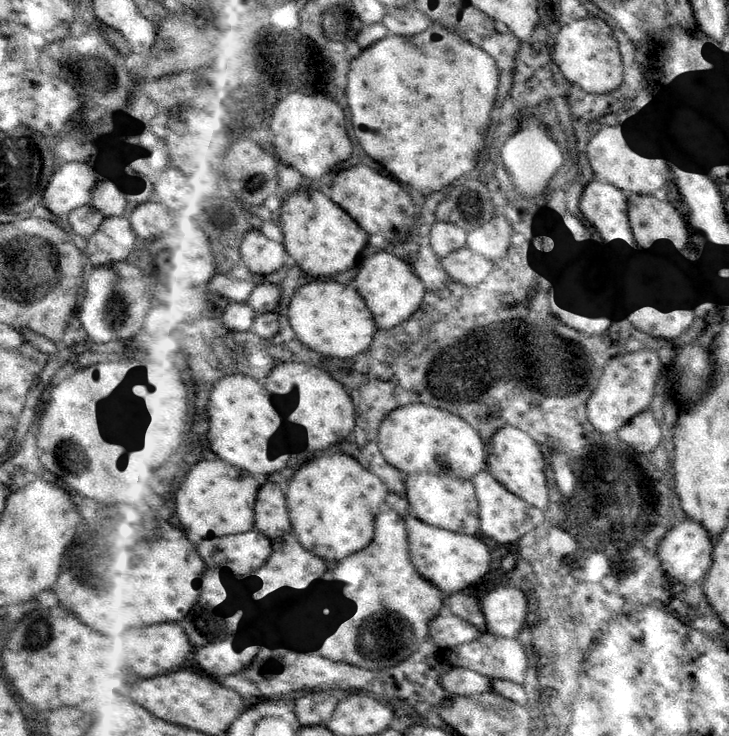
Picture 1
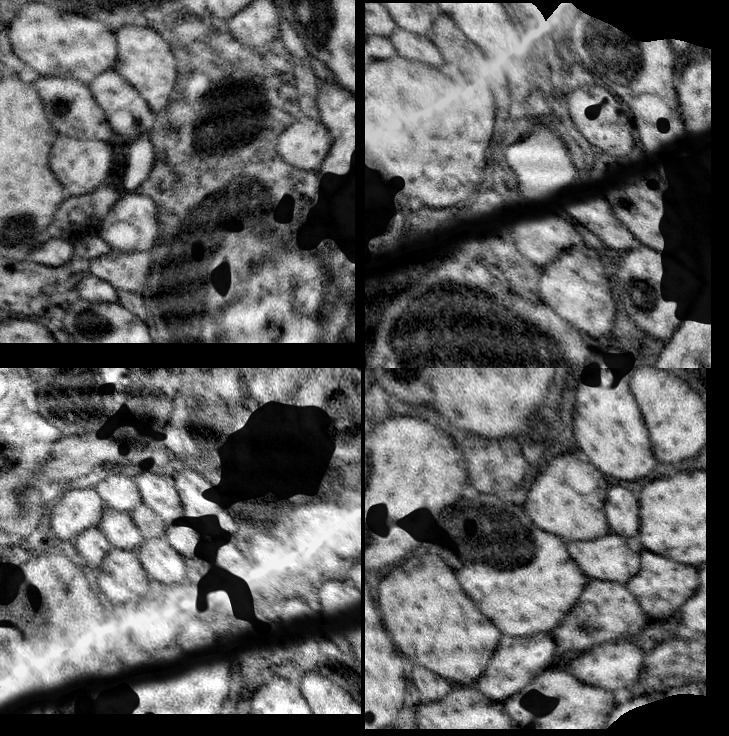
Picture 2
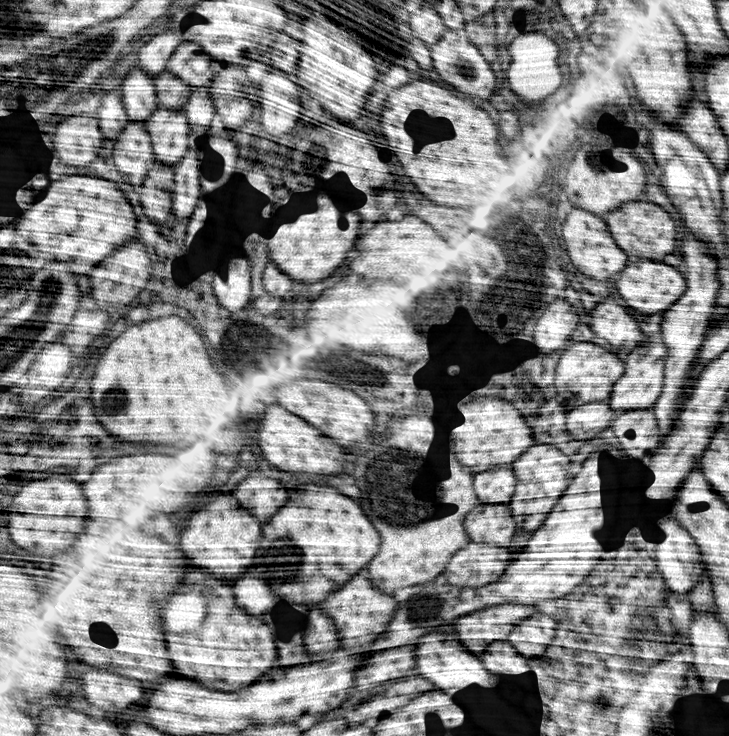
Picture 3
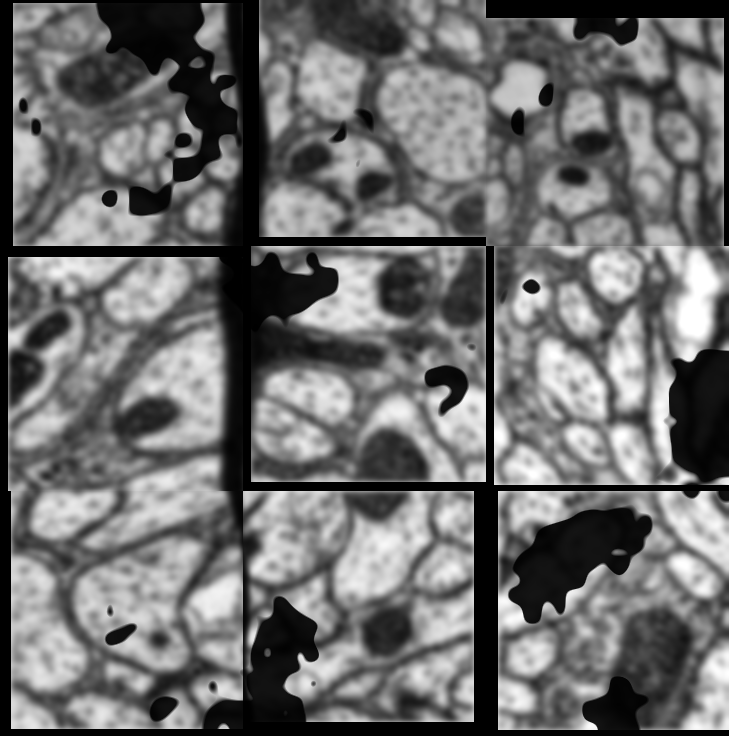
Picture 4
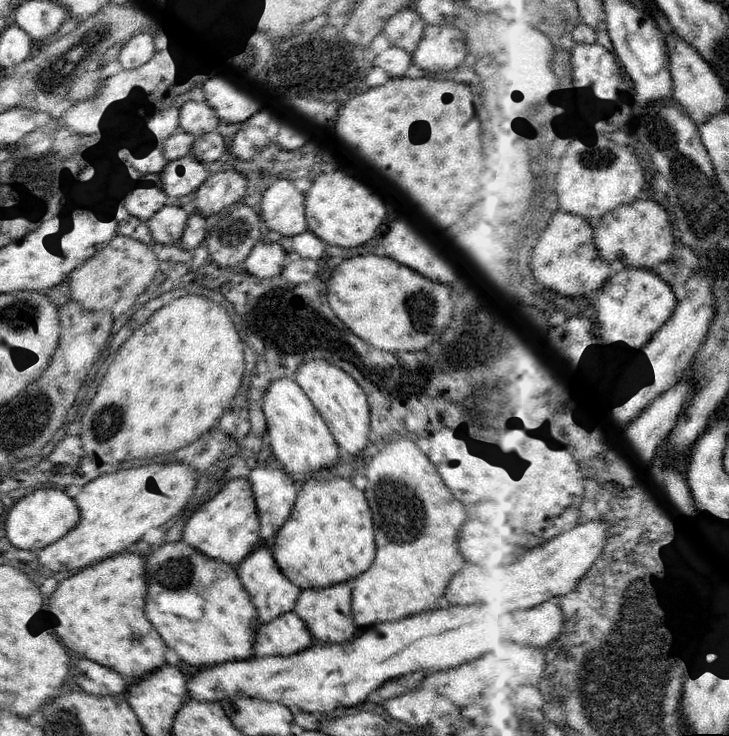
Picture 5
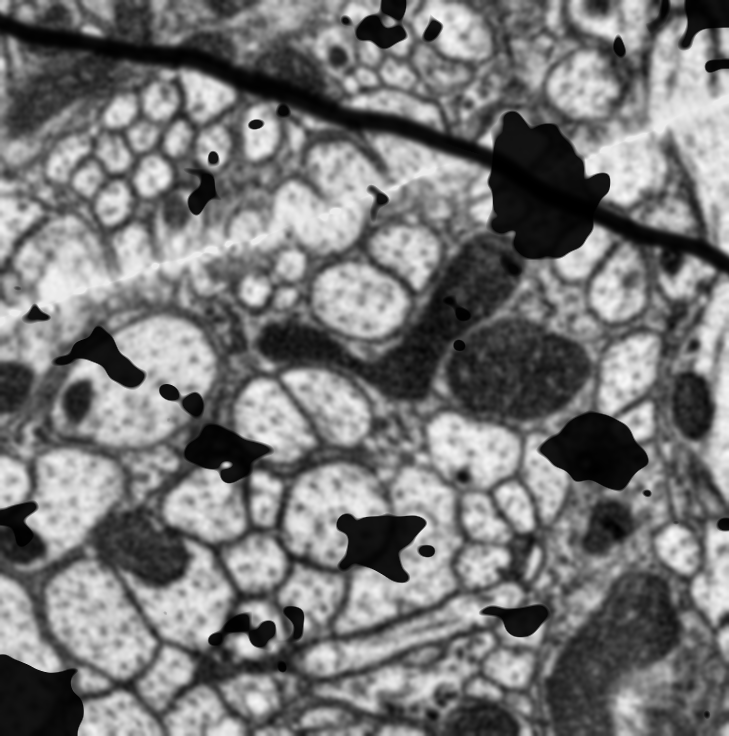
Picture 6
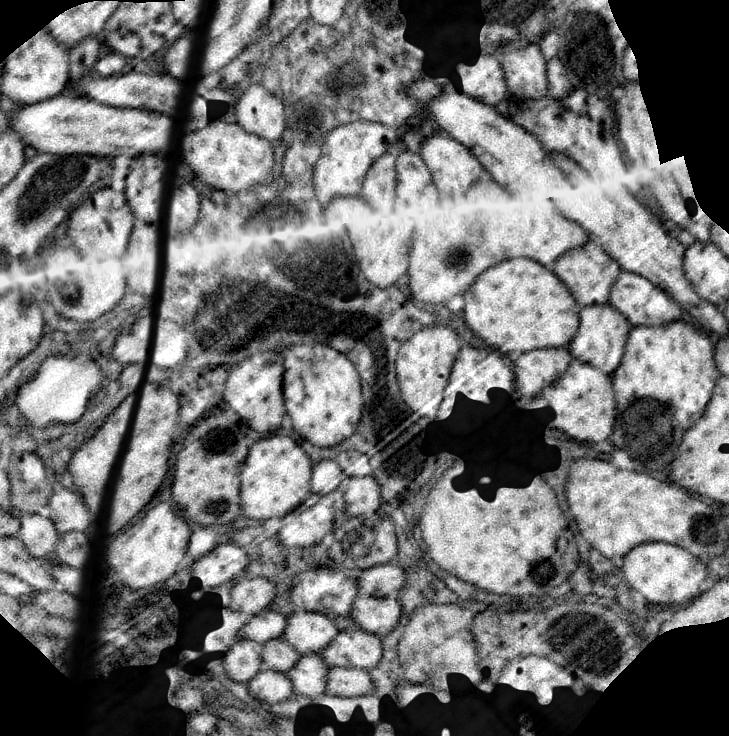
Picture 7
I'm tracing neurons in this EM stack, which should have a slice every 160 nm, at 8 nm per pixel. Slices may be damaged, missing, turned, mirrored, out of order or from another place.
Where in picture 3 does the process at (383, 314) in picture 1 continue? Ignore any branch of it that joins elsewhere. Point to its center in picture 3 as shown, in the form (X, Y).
(401, 249)

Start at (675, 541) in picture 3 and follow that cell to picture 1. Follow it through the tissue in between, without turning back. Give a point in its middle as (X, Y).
(686, 552)

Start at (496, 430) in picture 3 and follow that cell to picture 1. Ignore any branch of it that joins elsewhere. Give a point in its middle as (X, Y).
(419, 439)

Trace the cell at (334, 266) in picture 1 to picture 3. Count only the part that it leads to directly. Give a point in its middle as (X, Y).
(314, 236)

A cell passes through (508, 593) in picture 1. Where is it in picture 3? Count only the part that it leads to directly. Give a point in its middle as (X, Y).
(531, 637)

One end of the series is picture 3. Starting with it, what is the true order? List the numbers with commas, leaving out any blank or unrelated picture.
3, 4, 5, 7, 6, 2, 1

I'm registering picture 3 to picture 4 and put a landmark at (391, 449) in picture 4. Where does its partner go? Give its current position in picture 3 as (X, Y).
(400, 473)

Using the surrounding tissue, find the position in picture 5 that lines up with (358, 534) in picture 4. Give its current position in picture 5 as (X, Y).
(383, 559)

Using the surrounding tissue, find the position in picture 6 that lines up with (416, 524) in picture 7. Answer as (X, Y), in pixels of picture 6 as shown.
(202, 310)

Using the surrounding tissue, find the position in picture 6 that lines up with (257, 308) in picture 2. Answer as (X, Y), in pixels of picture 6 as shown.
(645, 699)

